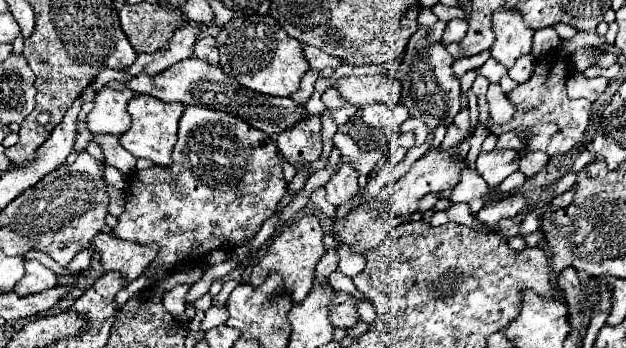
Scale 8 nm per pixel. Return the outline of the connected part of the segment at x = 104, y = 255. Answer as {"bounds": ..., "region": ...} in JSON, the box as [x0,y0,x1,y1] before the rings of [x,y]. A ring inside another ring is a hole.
{"bounds":[92,233,156,283],"region":[[[100,233],[94,239],[92,249],[98,255],[98,261],[104,267],[104,271],[122,273],[126,283],[138,279],[144,267],[156,257],[156,247],[138,247],[138,243],[128,243],[108,233]]]}

